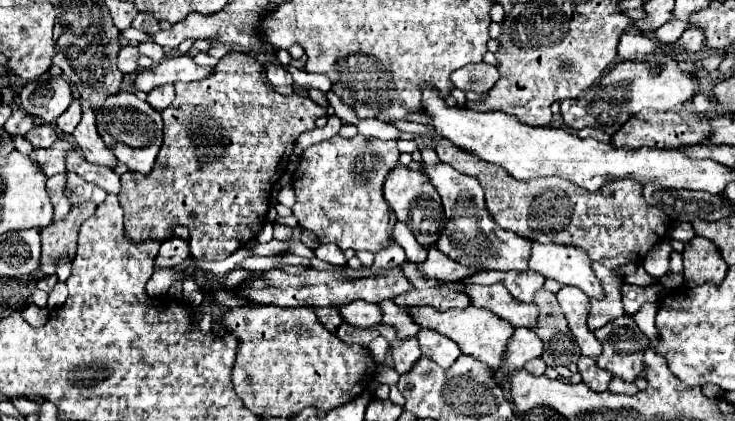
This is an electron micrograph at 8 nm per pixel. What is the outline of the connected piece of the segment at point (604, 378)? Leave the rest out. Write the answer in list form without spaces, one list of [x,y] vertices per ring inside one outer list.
[[[581,355],[577,367],[579,367],[579,373],[581,373],[581,377],[583,377],[583,383],[585,383],[591,391],[595,391],[595,393],[603,393],[603,391],[609,389],[609,381],[611,381],[609,371],[599,369],[599,367],[595,365],[593,359]]]

